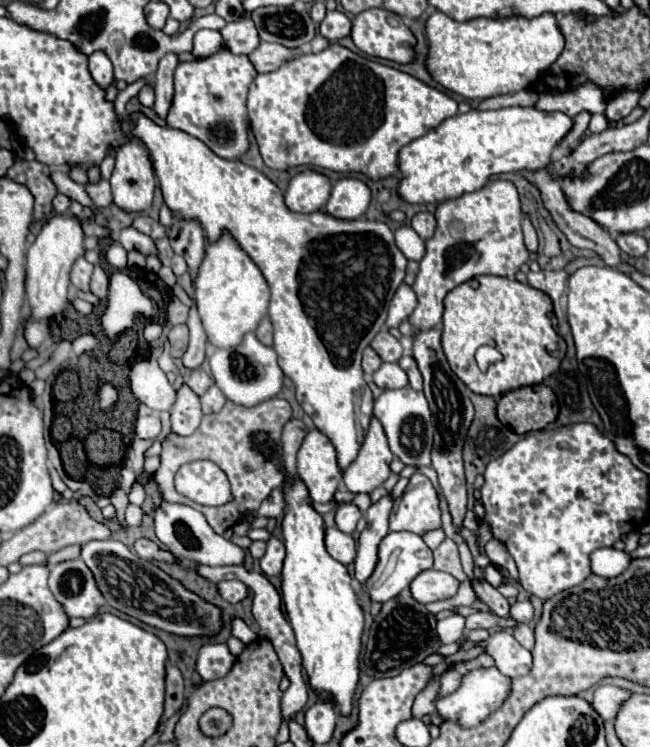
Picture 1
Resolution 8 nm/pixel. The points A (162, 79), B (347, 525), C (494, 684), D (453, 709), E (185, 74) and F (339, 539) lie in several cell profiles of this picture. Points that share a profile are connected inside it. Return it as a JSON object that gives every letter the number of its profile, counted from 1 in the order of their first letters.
{"A":1,"B":2,"C":3,"D":3,"E":4,"F":5}

